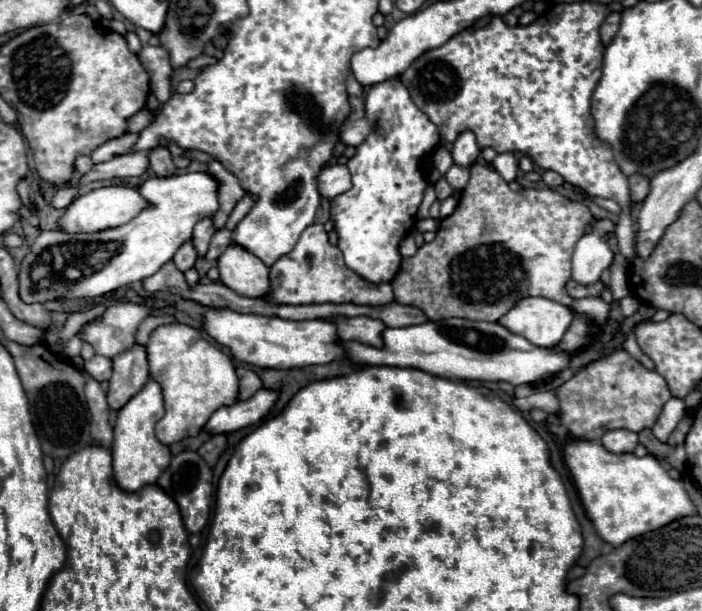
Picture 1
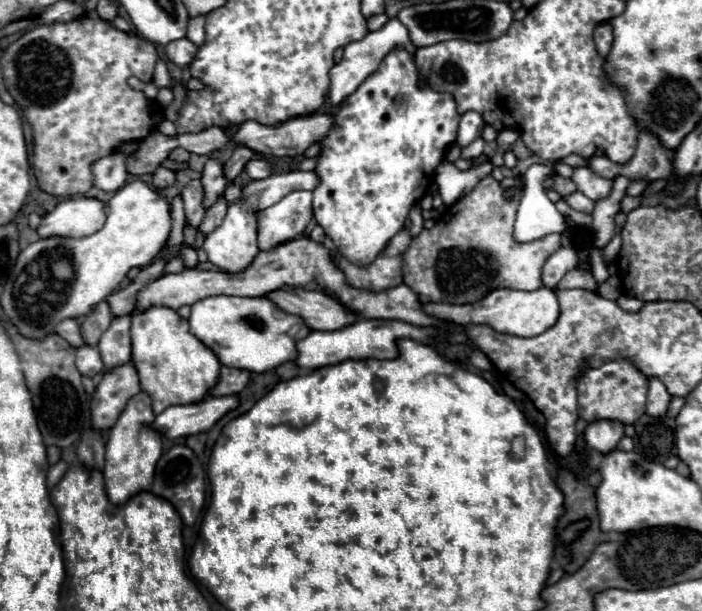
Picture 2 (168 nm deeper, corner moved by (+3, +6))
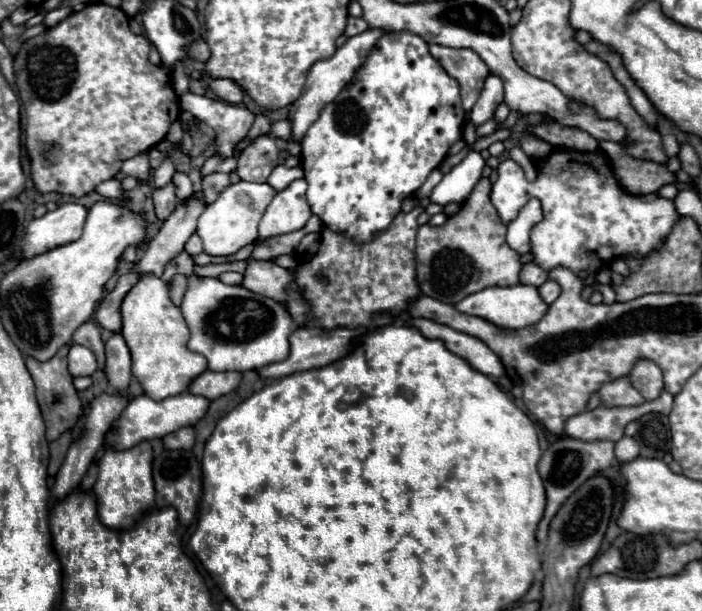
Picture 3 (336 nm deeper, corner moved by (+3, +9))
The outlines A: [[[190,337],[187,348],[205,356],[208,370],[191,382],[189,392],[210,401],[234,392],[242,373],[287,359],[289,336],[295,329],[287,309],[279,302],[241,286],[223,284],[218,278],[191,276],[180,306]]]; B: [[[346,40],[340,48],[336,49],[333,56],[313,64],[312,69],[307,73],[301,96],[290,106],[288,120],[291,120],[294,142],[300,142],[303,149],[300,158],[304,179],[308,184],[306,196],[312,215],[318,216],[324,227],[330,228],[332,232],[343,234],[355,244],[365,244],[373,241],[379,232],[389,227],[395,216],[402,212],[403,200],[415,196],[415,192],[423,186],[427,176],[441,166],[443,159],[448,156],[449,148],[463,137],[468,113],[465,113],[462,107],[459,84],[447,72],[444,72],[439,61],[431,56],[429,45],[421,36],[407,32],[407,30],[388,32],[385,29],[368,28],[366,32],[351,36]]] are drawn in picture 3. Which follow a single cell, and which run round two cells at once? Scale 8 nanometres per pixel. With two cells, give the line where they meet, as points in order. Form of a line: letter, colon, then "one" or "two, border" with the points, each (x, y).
A: two, border (208, 370), (236, 370), (241, 373)
B: two, border (387, 33), (372, 46), (364, 62), (354, 72), (352, 78), (310, 124), (300, 141)

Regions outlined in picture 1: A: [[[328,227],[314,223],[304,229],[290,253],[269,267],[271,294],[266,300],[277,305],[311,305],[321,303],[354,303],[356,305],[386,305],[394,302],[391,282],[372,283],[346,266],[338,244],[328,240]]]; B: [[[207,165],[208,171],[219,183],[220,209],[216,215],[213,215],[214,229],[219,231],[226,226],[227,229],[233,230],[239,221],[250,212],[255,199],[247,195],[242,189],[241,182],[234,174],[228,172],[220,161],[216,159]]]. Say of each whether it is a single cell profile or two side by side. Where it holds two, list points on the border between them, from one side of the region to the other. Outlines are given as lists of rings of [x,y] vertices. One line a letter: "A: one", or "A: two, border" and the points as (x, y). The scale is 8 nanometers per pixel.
A: one
B: two, border (246, 193), (229, 212), (225, 225)

